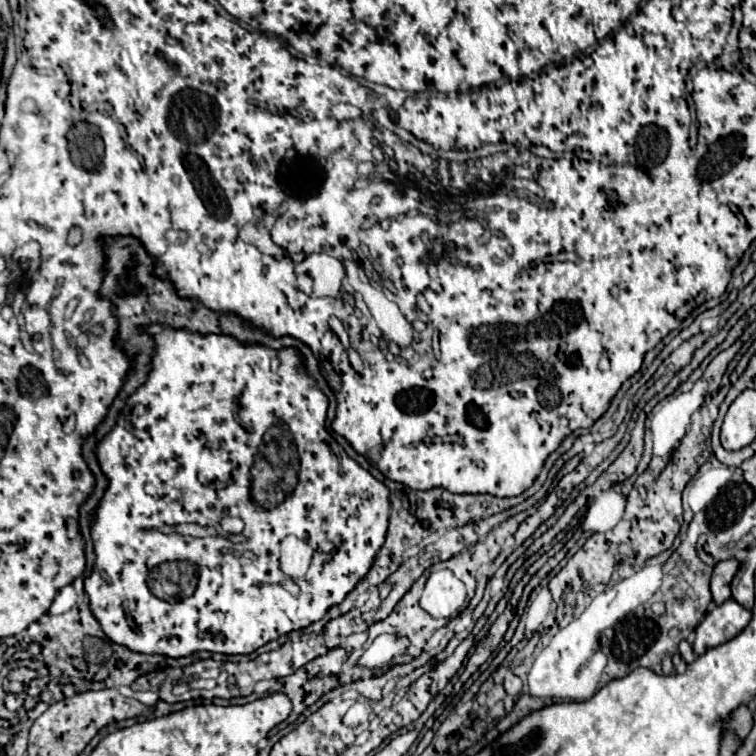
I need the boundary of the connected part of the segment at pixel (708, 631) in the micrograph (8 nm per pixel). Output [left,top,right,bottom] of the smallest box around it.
[693,599,751,655]

